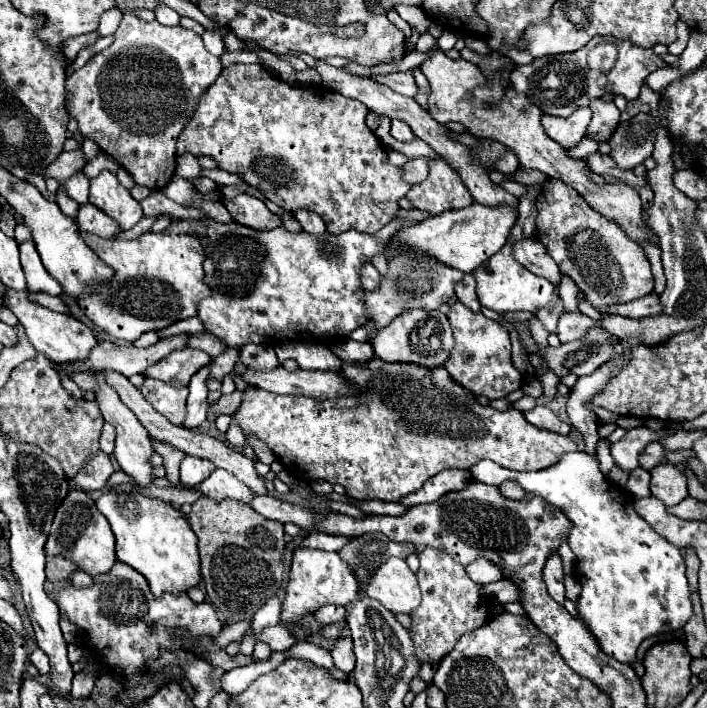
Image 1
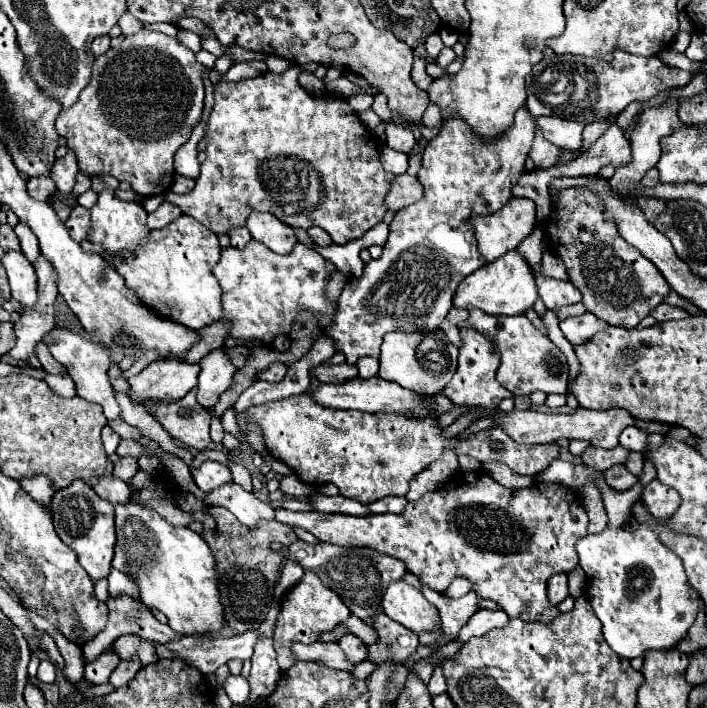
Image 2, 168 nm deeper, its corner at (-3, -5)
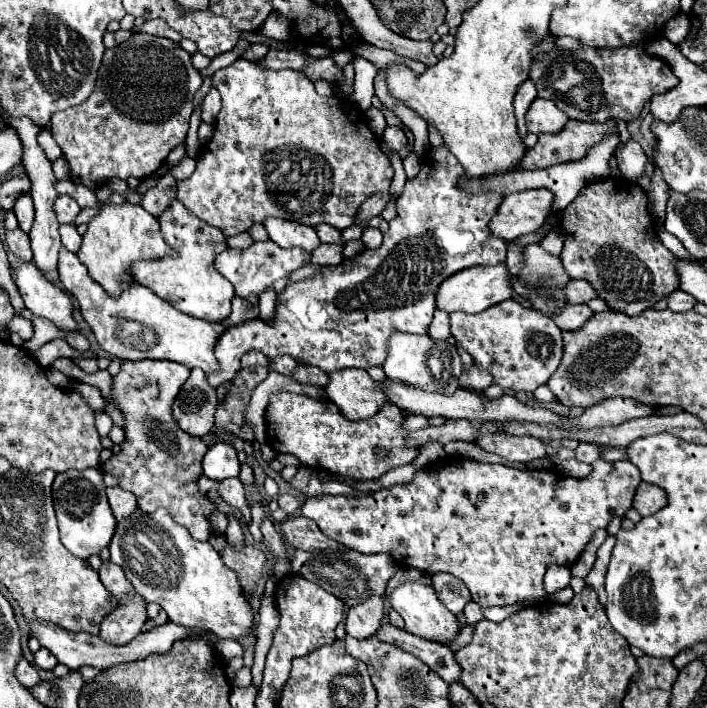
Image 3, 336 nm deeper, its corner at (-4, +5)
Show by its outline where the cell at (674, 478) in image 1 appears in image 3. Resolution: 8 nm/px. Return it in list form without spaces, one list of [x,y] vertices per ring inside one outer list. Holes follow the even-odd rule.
[[[639,483],[637,493],[633,497],[633,507],[643,515],[653,515],[659,509],[663,509],[667,505],[667,497],[665,497],[665,489],[661,489],[659,485],[649,485],[649,483]]]

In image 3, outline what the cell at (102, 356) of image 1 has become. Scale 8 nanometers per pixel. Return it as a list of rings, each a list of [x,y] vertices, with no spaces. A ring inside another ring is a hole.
[[[233,297],[233,311],[227,319],[221,321],[221,325],[225,329],[233,327],[233,325],[241,325],[245,321],[251,321],[251,319],[257,319],[259,317],[259,303],[257,303],[257,297],[247,297],[247,299],[241,299],[241,297]]]

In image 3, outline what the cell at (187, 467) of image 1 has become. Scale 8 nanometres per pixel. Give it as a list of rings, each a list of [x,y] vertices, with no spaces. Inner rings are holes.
[[[215,443],[203,457],[203,475],[213,481],[239,477],[235,447],[231,443]]]

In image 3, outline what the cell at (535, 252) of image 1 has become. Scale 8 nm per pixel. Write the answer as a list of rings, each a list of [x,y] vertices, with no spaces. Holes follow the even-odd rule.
[[[571,279],[565,285],[563,293],[565,293],[565,301],[567,303],[587,303],[589,299],[597,297],[593,287],[587,281],[581,281],[581,279]]]

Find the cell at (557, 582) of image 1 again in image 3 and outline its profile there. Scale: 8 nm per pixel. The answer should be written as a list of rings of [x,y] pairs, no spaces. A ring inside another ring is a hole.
[[[549,565],[547,573],[545,573],[545,591],[547,593],[557,593],[557,591],[565,589],[569,585],[569,579],[571,579],[569,567]]]

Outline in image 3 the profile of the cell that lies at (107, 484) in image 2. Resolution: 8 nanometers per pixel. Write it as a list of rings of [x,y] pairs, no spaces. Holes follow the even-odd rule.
[[[119,485],[117,487],[107,487],[107,499],[109,499],[109,505],[111,505],[113,515],[117,517],[117,521],[131,515],[135,511],[135,507],[137,507],[135,497],[129,491],[121,489]]]

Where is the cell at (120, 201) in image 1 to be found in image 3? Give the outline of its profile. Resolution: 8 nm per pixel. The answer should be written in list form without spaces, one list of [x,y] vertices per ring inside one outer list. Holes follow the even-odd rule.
[[[99,203],[99,213],[89,221],[89,229],[83,235],[83,245],[77,251],[77,257],[87,267],[91,279],[95,279],[109,295],[117,297],[125,281],[133,283],[129,275],[129,265],[137,259],[159,259],[165,255],[173,255],[173,249],[163,241],[159,233],[157,219],[147,213],[141,205],[133,203]]]

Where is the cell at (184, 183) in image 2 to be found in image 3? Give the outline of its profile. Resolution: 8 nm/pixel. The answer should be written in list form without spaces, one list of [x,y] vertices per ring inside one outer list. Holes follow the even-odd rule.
[[[181,159],[179,165],[175,165],[171,173],[177,181],[181,181],[181,179],[187,179],[193,171],[195,171],[195,161],[193,159]]]

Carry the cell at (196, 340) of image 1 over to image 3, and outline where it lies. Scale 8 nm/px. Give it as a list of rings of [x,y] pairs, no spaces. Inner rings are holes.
[[[247,351],[243,357],[241,357],[241,365],[243,367],[251,367],[251,365],[267,365],[269,359],[261,353],[261,351]]]

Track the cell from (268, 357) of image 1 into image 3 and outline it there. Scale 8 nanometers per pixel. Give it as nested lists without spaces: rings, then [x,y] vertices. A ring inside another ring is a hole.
[[[279,355],[279,357],[271,359],[269,365],[271,365],[277,373],[281,373],[281,375],[291,375],[293,369],[297,367],[297,361],[295,361],[293,357],[289,357],[289,355]]]

